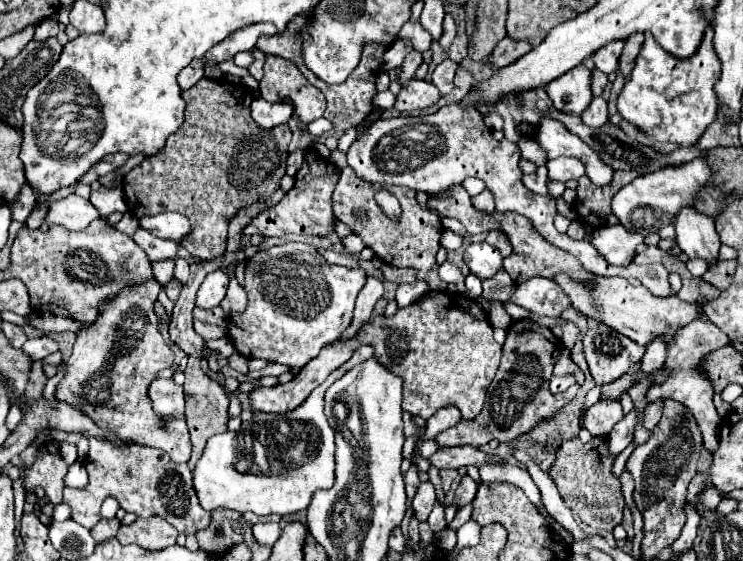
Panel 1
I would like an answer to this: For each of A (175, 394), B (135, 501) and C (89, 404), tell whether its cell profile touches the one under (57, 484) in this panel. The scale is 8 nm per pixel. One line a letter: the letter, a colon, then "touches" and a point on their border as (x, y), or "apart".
A: apart
B: touches (62, 494)
C: apart

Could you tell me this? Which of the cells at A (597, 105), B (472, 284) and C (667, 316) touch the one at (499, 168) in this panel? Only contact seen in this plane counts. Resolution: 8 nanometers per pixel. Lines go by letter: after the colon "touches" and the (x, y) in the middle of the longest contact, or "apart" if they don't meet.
A: apart
B: apart
C: touches (610, 276)

